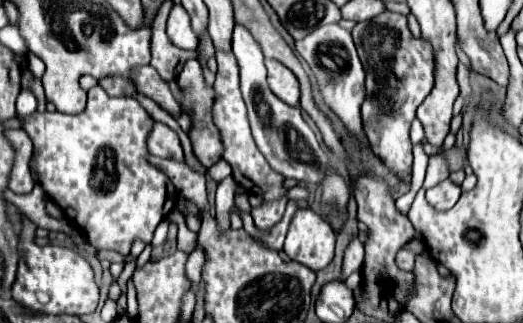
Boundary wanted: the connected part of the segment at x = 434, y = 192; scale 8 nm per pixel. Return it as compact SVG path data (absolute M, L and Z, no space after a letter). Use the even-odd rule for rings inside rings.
M449 179L427 189L427 201L437 211L449 211L459 201L459 197L461 197L461 187L451 183Z

